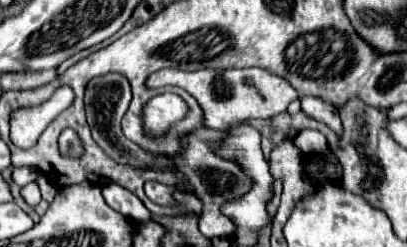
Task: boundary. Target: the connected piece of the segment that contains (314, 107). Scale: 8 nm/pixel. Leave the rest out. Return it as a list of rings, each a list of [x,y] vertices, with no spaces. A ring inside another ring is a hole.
[[[305,96],[305,98],[301,98],[301,110],[303,110],[307,116],[311,116],[311,118],[315,118],[315,120],[319,120],[319,122],[325,122],[329,128],[335,130],[337,136],[341,134],[339,112],[337,112],[337,108],[335,108],[333,104],[325,102],[325,100],[321,100],[321,98]]]

